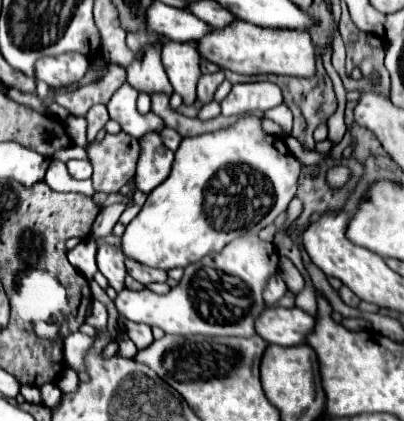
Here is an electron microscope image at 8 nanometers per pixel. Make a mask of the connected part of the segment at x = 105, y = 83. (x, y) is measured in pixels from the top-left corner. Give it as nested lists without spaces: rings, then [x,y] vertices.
[[[112,64],[108,74],[92,84],[86,84],[82,88],[78,88],[76,92],[70,94],[60,94],[56,98],[56,102],[60,106],[64,106],[66,110],[70,110],[70,114],[74,116],[84,116],[88,112],[90,106],[94,104],[108,104],[108,100],[112,98],[112,94],[126,82],[126,74],[124,68],[118,64]]]

